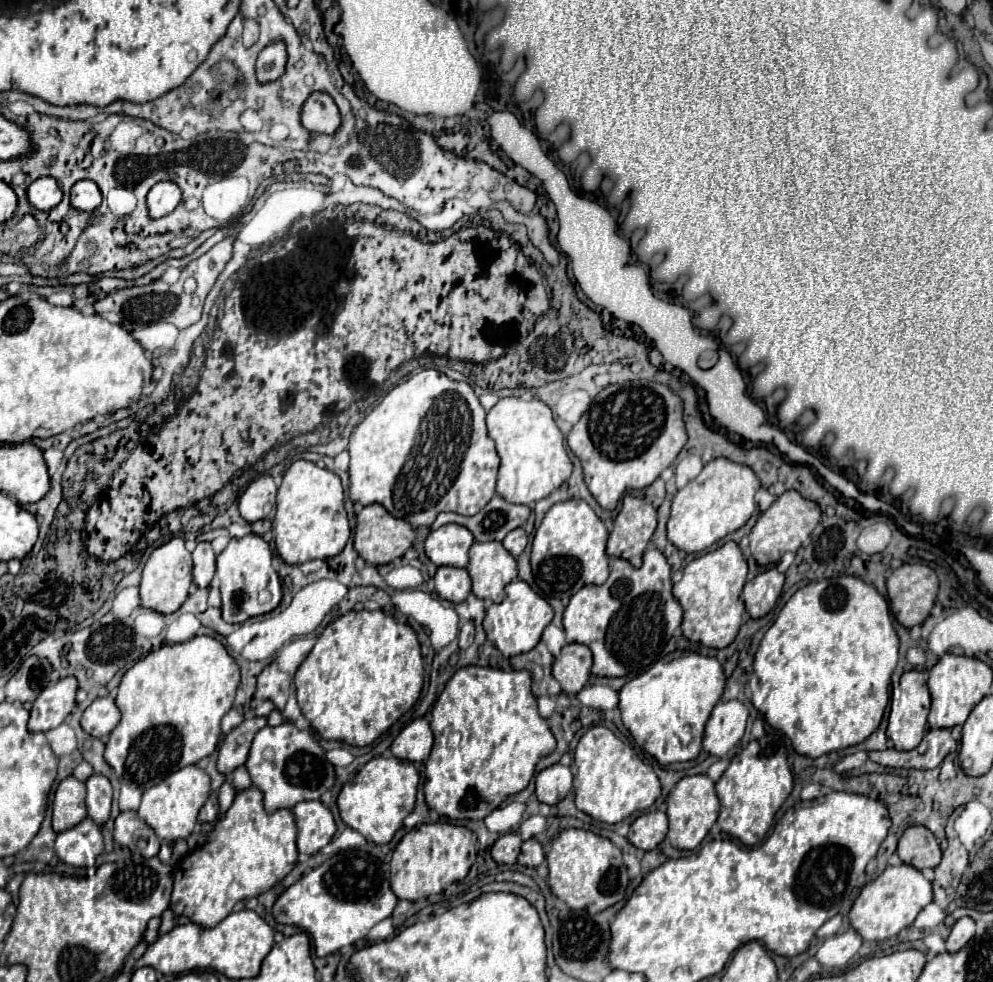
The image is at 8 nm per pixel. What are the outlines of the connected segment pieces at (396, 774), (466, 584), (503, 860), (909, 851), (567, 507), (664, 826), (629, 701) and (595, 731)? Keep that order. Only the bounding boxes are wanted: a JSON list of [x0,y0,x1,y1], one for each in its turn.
[[340,757,420,845],[434,567,470,603],[492,833,522,865],[898,825,942,869],[530,499,608,605],[628,811,668,851],[620,653,726,765],[574,725,660,823]]

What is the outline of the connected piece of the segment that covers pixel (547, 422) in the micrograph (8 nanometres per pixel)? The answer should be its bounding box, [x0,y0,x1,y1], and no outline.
[486,397,572,505]

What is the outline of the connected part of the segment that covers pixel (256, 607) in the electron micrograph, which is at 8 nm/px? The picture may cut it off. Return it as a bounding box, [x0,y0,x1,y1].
[216,533,282,623]

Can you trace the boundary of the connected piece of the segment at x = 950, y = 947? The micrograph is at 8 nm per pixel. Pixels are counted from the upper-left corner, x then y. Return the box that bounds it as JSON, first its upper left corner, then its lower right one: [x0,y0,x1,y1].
[946,917,976,953]

